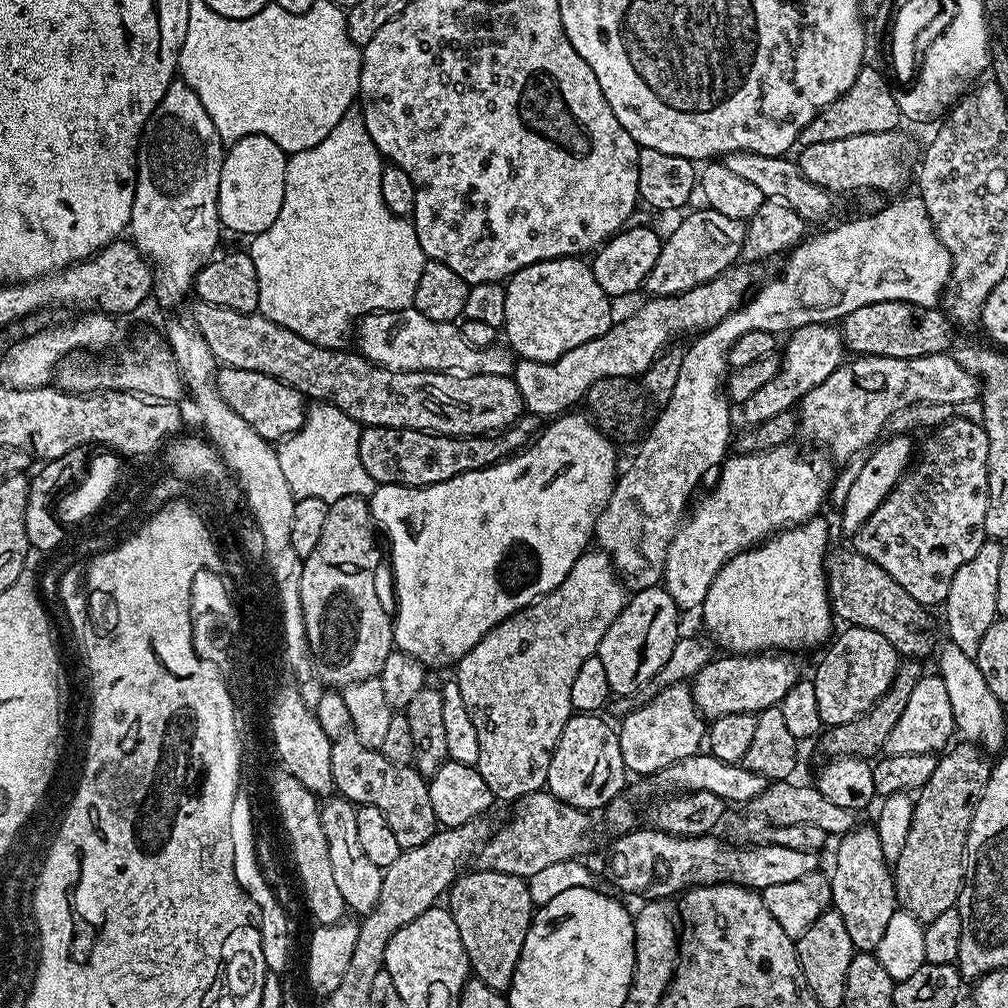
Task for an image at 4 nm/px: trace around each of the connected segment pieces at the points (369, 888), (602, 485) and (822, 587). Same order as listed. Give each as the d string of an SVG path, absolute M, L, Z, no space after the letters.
M336 794L321 803L320 817L322 830L326 834L326 846L330 846L330 870L334 874L338 891L342 893L345 909L352 911L353 908L354 911L360 912L359 914L367 914L378 902L384 869L374 866L374 862L370 862L370 858L366 858L366 853L362 851L362 845L358 842L356 809L357 805L351 800Z
M565 414L549 419L524 451L508 457L501 464L467 472L425 488L381 484L377 487L375 494L370 497L372 519L379 525L382 532L384 527L384 532L392 543L392 580L396 583L396 612L394 608L392 638L399 651L415 658L419 664L424 665L425 669L440 668L443 664L455 665L471 648L478 646L478 642L482 642L482 638L486 638L486 634L490 634L494 626L498 626L503 620L510 618L523 608L528 608L535 600L541 600L546 594L550 594L564 581L566 574L570 574L574 562L578 562L578 558L593 543L598 518L602 510L606 510L612 491L616 488L617 445L609 440L587 415L572 415L576 414Z
M813 518L805 524L795 524L792 528L777 532L759 546L747 548L724 563L702 605L703 631L712 632L711 639L724 647L721 649L732 654L768 654L773 650L796 654L799 653L799 648L819 649L829 643L833 635L832 624L834 625L826 575L830 547L828 548L828 524L820 519Z

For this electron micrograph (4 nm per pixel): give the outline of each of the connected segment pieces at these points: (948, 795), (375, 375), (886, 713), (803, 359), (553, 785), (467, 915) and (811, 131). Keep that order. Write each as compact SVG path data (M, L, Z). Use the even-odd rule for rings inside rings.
M953 743L937 759L934 774L930 774L918 790L906 846L894 867L897 905L921 922L938 918L938 914L956 906L960 887L964 884L964 858L970 822L992 773L993 761L987 760L977 745L959 743Z
M197 303L195 307L196 309L192 312L193 321L191 320L191 323L196 331L200 333L200 337L206 342L206 346L210 346L210 354L214 354L216 361L223 365L223 367L237 368L238 370L254 370L258 374L266 374L270 378L278 378L278 382L298 390L309 401L333 404L335 408L342 410L342 414L354 418L356 423L361 426L370 428L417 428L420 432L434 432L441 436L487 436L512 427L521 416L525 415L522 394L518 394L518 386L511 375L451 376L445 372L395 372L389 368L383 368L377 364L370 363L365 356L360 355L359 351L351 350L352 352L348 352L349 350L344 348L323 348L314 342L306 342L306 338L294 334L294 330L286 330L286 326L278 326L274 322L270 322L270 318L261 316L259 311L239 312L238 310L230 310L226 306L202 303Z
M905 659L897 667L896 676L893 678L891 686L886 690L886 694L882 694L882 698L869 712L864 712L858 718L854 718L845 724L831 725L819 741L819 743L821 742L821 750L826 754L825 757L859 756L861 758L872 758L883 753L884 743L890 738L890 730L894 730L898 718L906 710L906 702L910 702L910 694L914 694L914 686L918 686L921 676L925 675L926 668L923 668L920 664L923 663L919 659Z
M807 324L794 330L787 337L788 345L782 348L780 373L777 374L762 390L757 390L742 406L744 420L748 426L757 426L774 418L776 414L792 412L800 400L814 386L822 386L834 370L838 370L846 360L846 349L841 336L841 329L827 324Z
M576 712L568 719L566 726L562 726L558 746L554 746L554 754L550 758L550 774L546 785L554 798L589 814L595 813L595 808L607 808L615 796L625 791L626 769L622 762L620 734L602 717L591 712Z
M475 871L457 875L446 893L446 907L458 926L471 975L486 982L490 990L507 993L534 915L528 882L514 874Z
M865 66L846 94L826 106L800 132L799 143L814 146L814 142L834 142L837 138L854 138L854 134L894 132L901 127L902 117L898 102L894 102L893 85L876 68Z

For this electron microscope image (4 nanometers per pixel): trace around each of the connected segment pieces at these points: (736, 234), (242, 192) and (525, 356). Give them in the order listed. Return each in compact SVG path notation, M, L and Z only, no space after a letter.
M700 206L669 236L663 237L658 262L654 262L654 270L650 270L643 291L648 292L649 297L676 296L720 276L741 259L745 229L745 221L726 218L726 214L718 214L718 210Z
M247 136L235 141L225 151L222 162L222 174L218 182L218 214L220 223L232 232L241 232L245 238L256 236L266 230L278 218L278 210L282 210L282 194L286 194L286 166L288 156L270 138L265 136Z
M559 256L557 260L534 262L509 276L504 292L506 322L502 332L508 335L511 351L523 360L554 362L574 346L606 334L614 323L613 301L598 286L591 263L584 258Z

